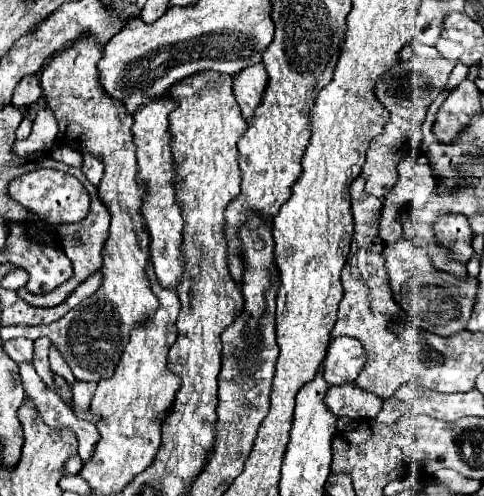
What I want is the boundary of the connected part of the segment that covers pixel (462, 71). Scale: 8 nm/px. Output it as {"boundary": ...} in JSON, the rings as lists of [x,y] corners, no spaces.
{"boundary":[[[456,64],[456,68],[454,68],[452,74],[450,74],[448,86],[456,86],[458,82],[462,82],[462,80],[466,80],[466,78],[468,78],[468,66],[466,66],[466,64]]]}

